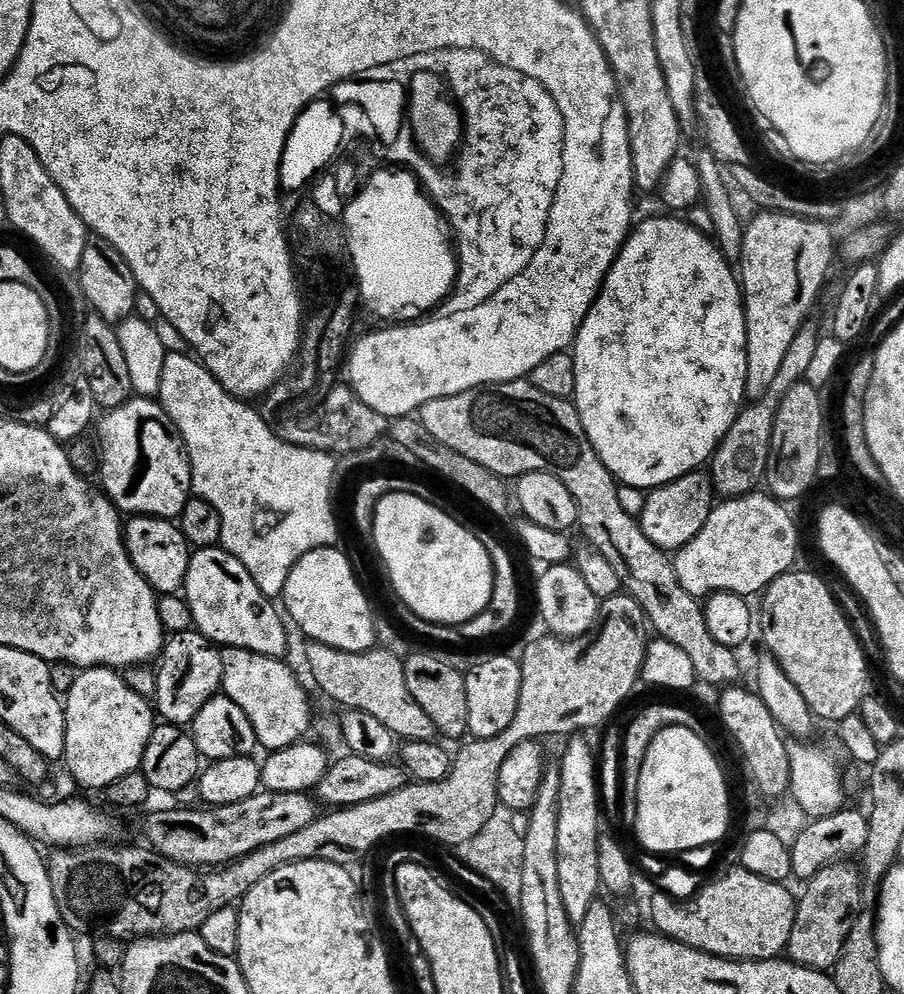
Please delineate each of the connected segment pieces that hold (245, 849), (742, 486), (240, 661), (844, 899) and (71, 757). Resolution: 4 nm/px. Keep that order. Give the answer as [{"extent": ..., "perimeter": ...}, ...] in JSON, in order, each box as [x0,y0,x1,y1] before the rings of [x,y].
[{"extent":[144,790,318,866],"perimeter":[[[261,790],[250,798],[242,798],[242,802],[200,808],[172,808],[169,812],[150,813],[144,820],[147,847],[176,864],[223,866],[270,842],[296,834],[314,822],[318,815],[317,801],[308,792]]]},{"extent":[710,326,821,498],"perimeter":[[[804,326],[790,342],[782,364],[778,366],[778,374],[774,374],[774,382],[769,388],[767,398],[757,399],[752,405],[741,407],[730,430],[724,435],[720,445],[712,454],[710,461],[710,483],[715,495],[720,498],[747,496],[753,491],[756,483],[765,479],[768,471],[768,447],[772,442],[772,423],[776,417],[777,402],[783,394],[795,384],[805,379],[806,372],[817,350],[821,337],[810,326]]]},{"extent":[220,648,312,750],"perimeter":[[[220,648],[220,686],[223,695],[242,709],[242,714],[250,718],[257,745],[264,750],[289,748],[305,739],[312,724],[308,696],[300,685],[300,680],[284,665],[283,659],[274,656],[254,654],[241,648]]]},{"extent":[786,860,862,970],"perimeter":[[[844,860],[829,864],[805,883],[805,890],[797,901],[795,922],[786,949],[792,963],[817,970],[834,967],[852,921],[862,906],[861,875],[848,864],[851,863]]]},{"extent":[62,668,154,790],"perimeter":[[[85,668],[79,673],[80,676],[68,688],[68,700],[63,701],[64,705],[64,759],[62,761],[63,767],[68,767],[68,772],[81,784],[84,788],[96,788],[96,790],[103,790],[106,786],[110,786],[110,782],[114,782],[117,778],[122,778],[122,774],[130,774],[137,771],[143,762],[143,752],[147,748],[147,744],[151,740],[151,734],[154,729],[154,708],[151,703],[148,704],[123,680],[119,671],[111,668]]]}]

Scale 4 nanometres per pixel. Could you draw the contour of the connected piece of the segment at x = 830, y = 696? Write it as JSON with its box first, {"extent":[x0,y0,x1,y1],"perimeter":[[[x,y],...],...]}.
{"extent":[758,570,869,722],"perimeter":[[[789,570],[762,593],[764,609],[758,612],[758,632],[764,635],[767,655],[780,664],[786,678],[801,691],[812,715],[821,720],[839,722],[847,716],[857,714],[861,701],[869,695],[868,660],[864,657],[864,648],[856,637],[854,629],[848,625],[838,601],[832,597],[828,584],[812,572]]]}

